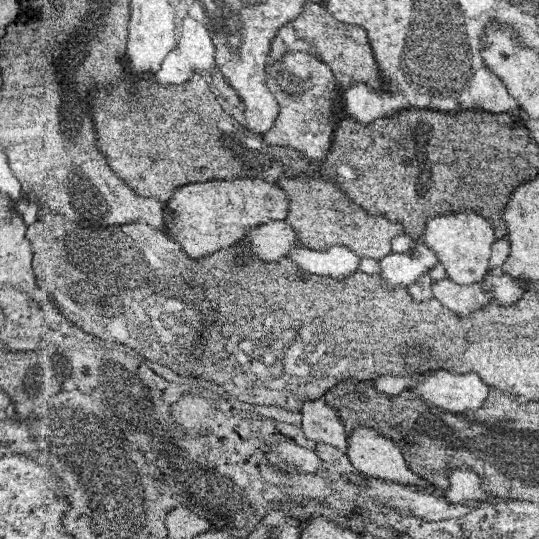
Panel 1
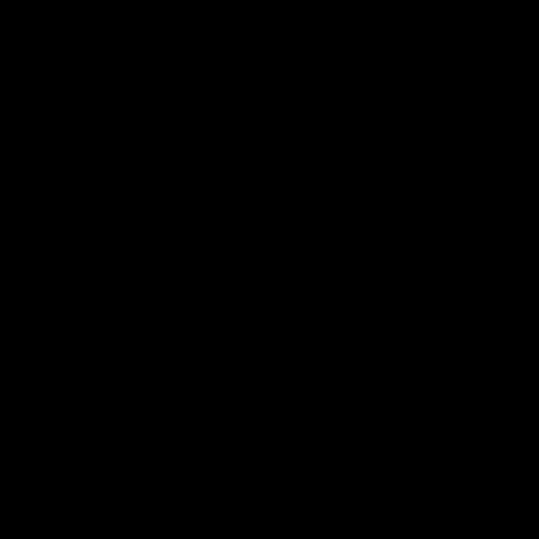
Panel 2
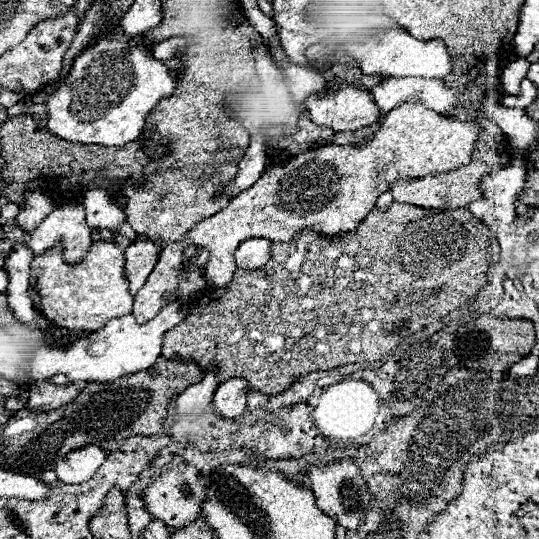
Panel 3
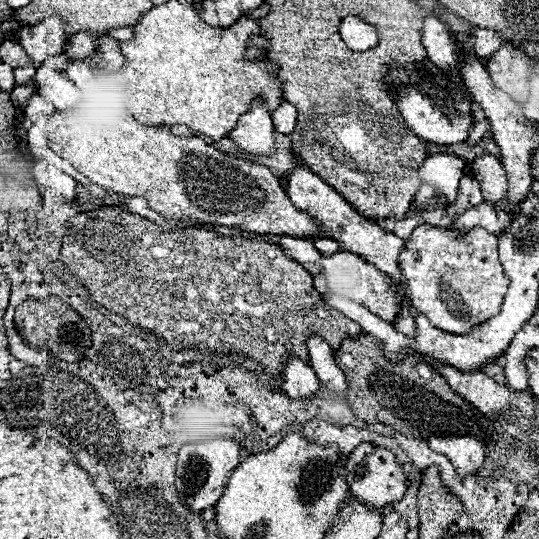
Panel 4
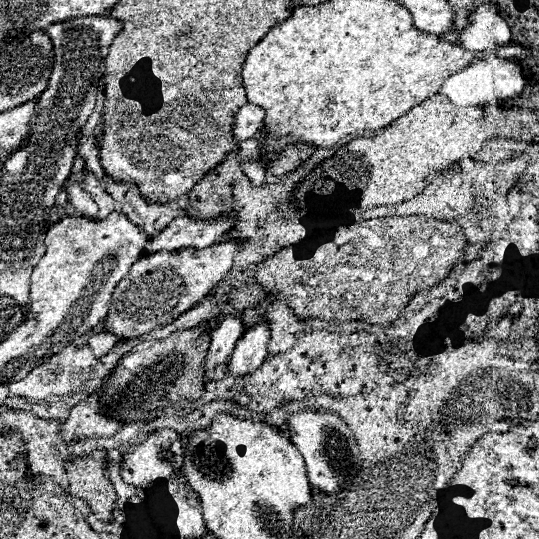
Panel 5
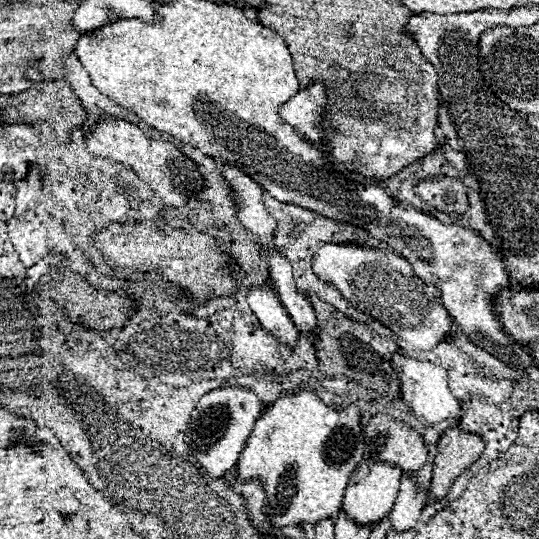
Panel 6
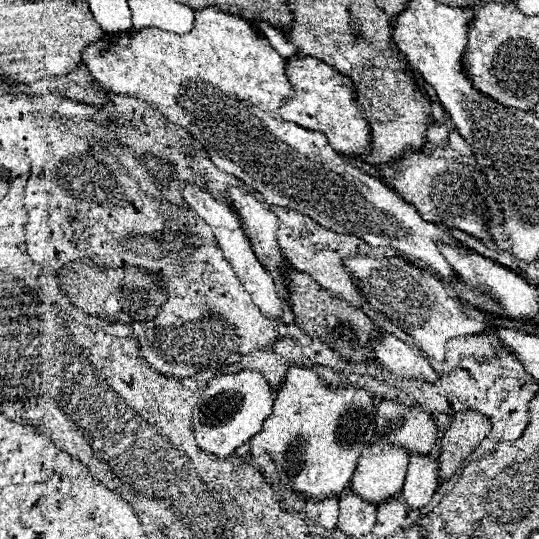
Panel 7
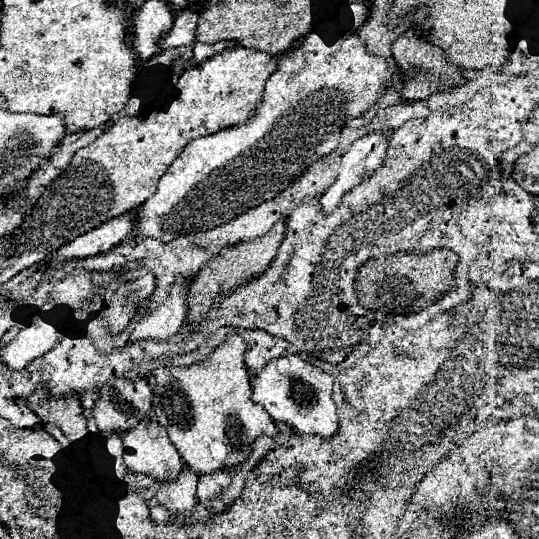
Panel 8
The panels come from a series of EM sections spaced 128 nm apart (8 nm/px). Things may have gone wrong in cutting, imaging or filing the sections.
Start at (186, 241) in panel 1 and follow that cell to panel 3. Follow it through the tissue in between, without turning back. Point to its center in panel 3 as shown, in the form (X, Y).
(332, 189)

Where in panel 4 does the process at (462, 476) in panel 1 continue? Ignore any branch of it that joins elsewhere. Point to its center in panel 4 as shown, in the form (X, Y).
(465, 451)

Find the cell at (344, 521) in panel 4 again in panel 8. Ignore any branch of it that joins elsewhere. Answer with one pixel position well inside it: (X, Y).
(147, 448)

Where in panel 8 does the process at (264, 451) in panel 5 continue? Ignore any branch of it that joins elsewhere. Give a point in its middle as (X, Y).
(207, 410)

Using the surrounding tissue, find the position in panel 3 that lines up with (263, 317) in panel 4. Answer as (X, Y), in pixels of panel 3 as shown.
(275, 317)

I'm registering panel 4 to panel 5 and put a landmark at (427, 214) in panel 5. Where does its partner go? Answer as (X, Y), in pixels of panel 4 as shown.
(111, 214)

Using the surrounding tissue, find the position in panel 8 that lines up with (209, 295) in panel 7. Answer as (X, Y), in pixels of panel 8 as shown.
(329, 295)

